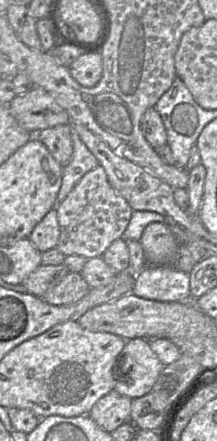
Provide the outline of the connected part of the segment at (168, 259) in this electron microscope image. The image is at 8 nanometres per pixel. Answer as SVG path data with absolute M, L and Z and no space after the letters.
M164 222L148 224L139 242L148 266L171 266L178 257L180 243Z

